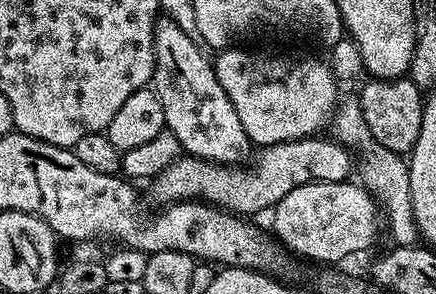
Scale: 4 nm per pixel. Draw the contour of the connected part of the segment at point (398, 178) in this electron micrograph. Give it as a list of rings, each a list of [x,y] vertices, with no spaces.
[[[341,99],[332,115],[330,125],[331,135],[349,150],[354,150],[357,157],[364,159],[364,180],[362,187],[366,189],[373,200],[382,209],[382,216],[388,219],[388,232],[392,235],[392,244],[396,246],[412,246],[417,243],[418,233],[414,214],[410,206],[410,170],[407,159],[401,153],[386,150],[370,134],[370,126],[366,126],[366,118],[362,118],[359,99]]]

